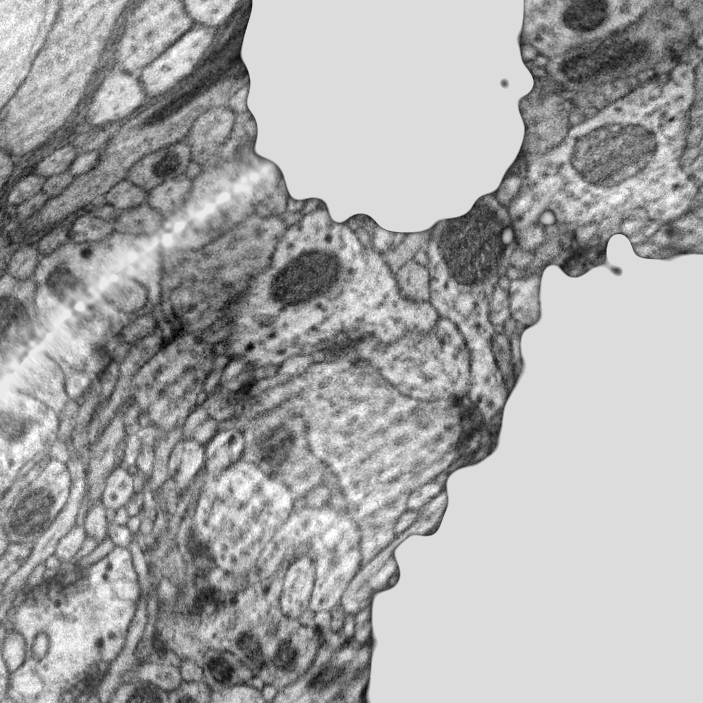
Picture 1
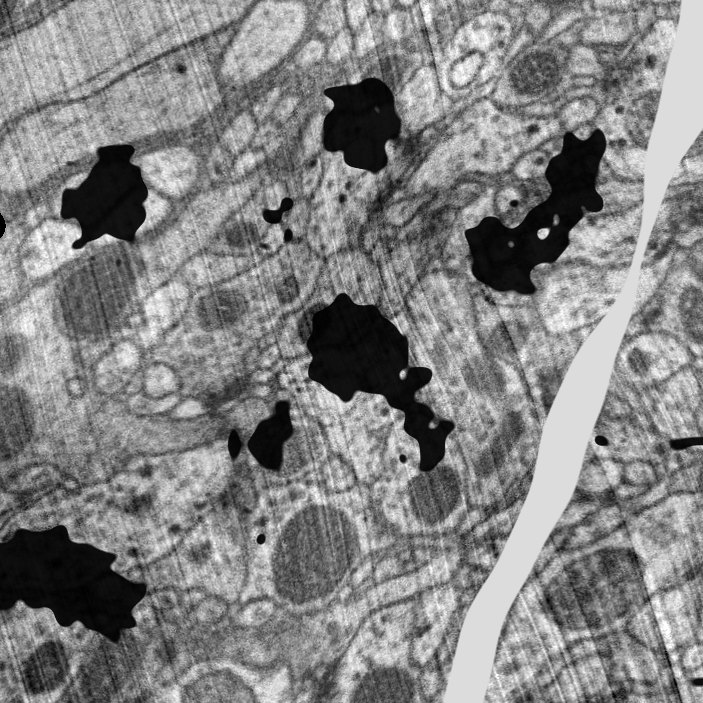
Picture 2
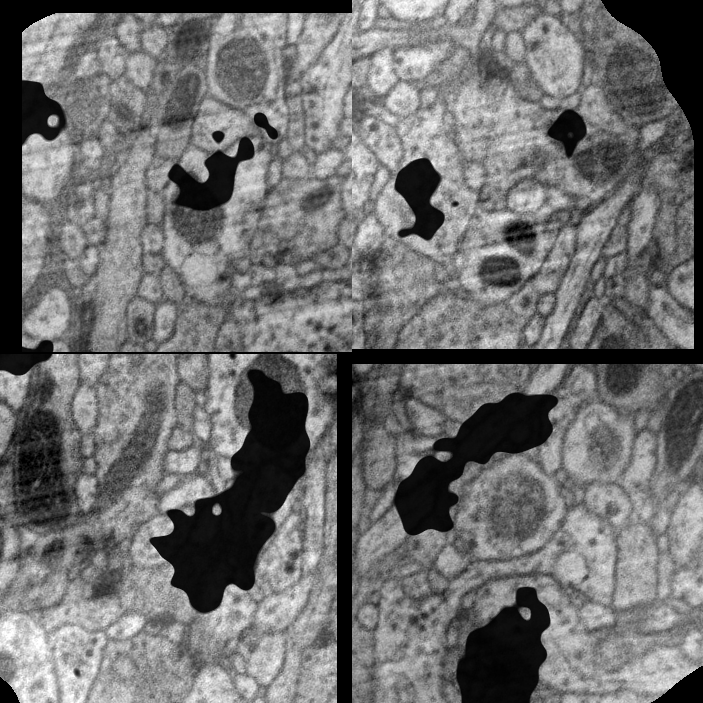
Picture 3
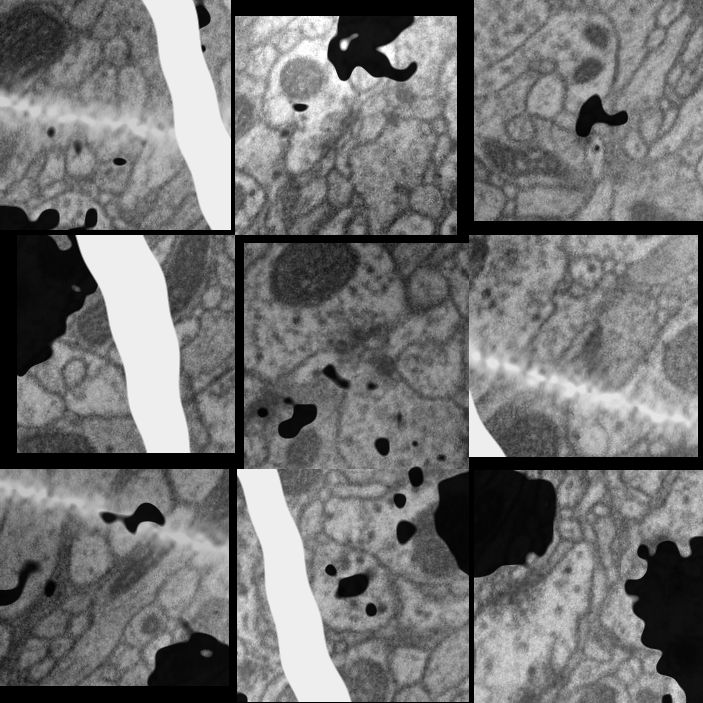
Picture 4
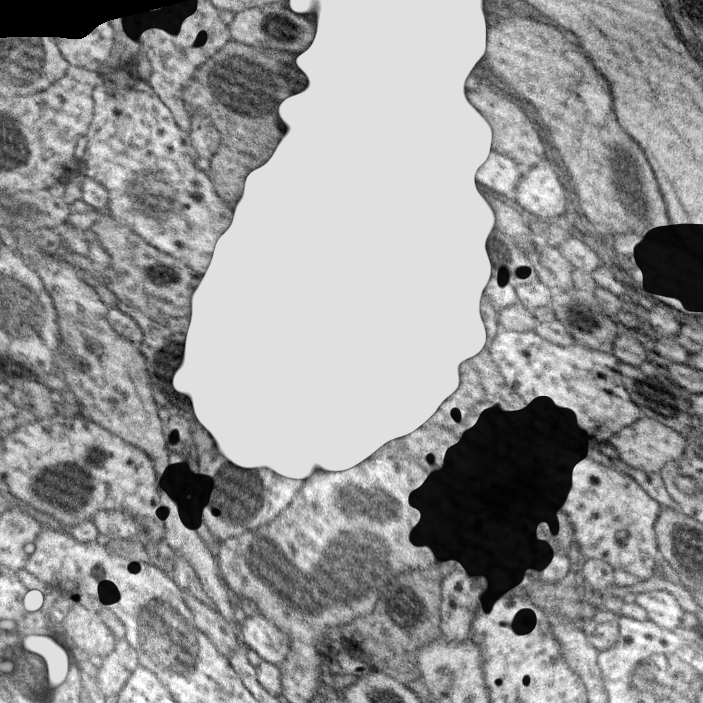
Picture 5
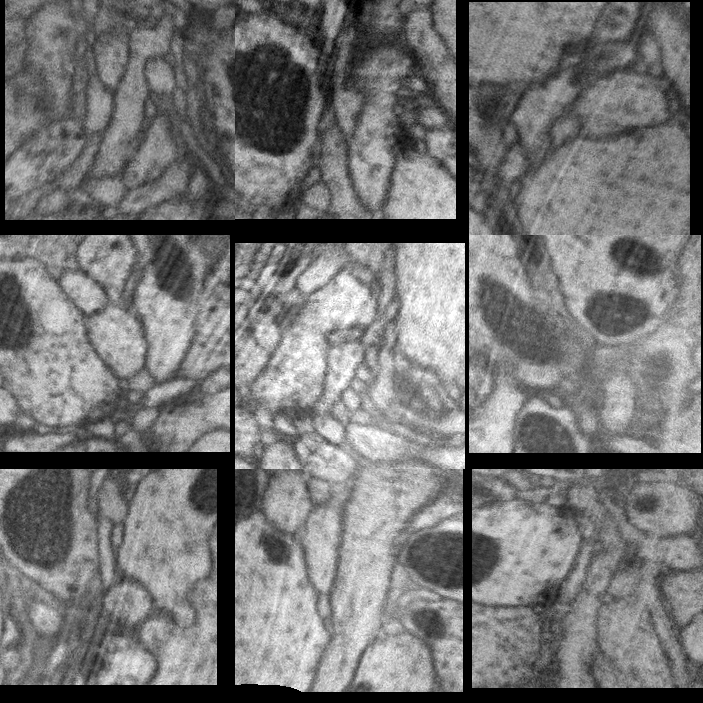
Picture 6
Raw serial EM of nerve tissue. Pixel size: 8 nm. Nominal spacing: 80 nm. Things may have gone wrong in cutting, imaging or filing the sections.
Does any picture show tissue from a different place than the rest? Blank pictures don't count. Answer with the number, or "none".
6

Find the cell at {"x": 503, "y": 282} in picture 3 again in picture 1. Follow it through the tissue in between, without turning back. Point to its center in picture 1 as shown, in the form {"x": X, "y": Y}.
{"x": 334, "y": 548}

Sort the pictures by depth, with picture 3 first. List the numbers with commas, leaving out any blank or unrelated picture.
3, 4, 1, 2, 5

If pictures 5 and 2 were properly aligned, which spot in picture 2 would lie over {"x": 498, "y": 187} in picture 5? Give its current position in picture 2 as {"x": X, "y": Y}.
{"x": 158, "y": 217}

